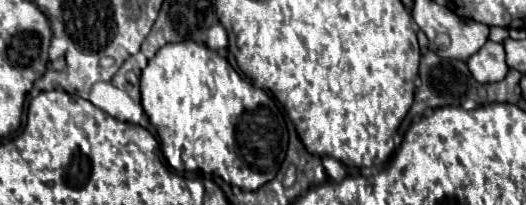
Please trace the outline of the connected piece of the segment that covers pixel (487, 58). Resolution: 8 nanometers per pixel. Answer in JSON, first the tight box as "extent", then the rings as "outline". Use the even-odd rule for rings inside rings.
{"extent":[468,40,508,84],"outline":[[[488,40],[478,54],[474,54],[468,60],[468,68],[472,76],[480,84],[490,84],[490,82],[500,82],[508,74],[508,64],[506,64],[506,54],[504,54],[504,44],[502,42],[492,42]]]}

